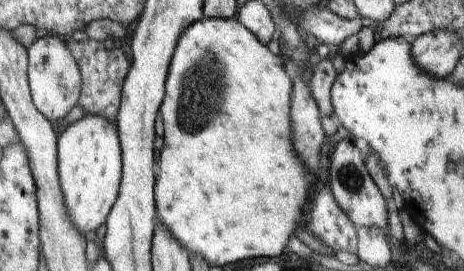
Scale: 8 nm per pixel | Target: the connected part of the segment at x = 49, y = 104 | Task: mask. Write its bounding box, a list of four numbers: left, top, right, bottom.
[27,36,82,121]

